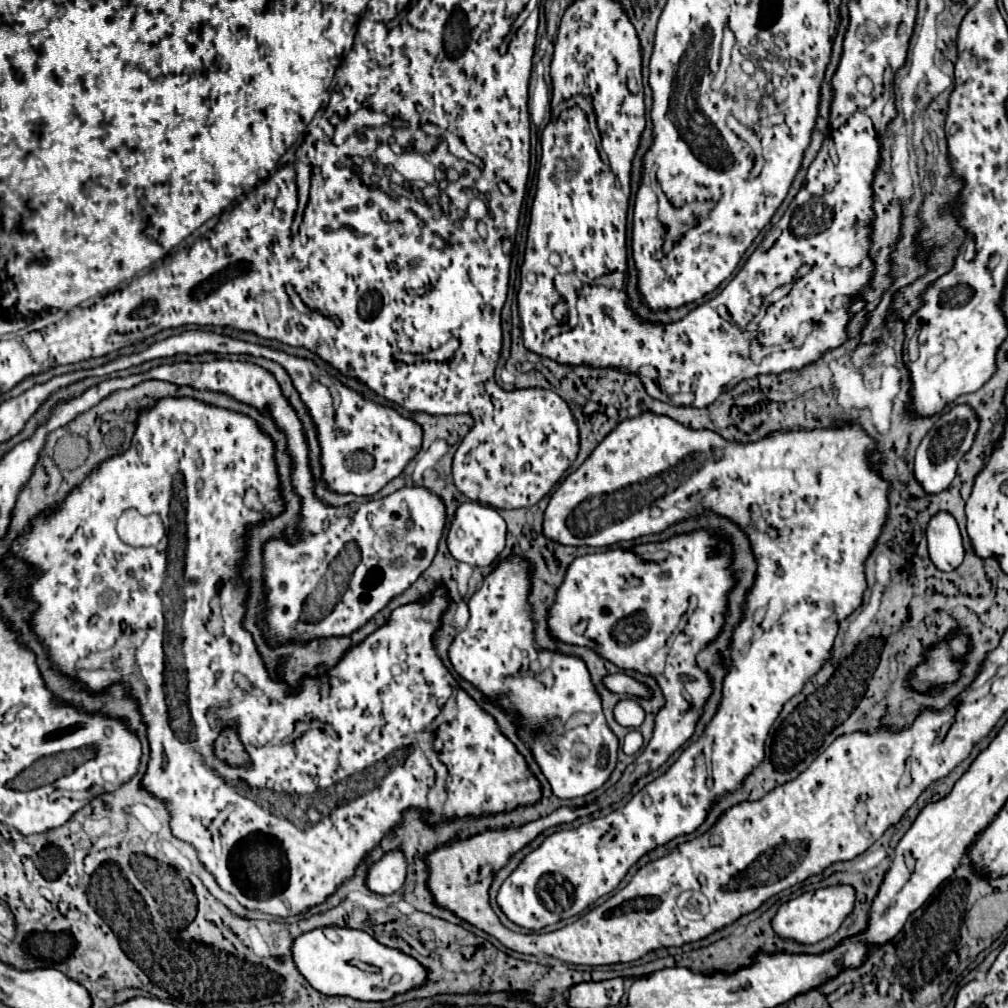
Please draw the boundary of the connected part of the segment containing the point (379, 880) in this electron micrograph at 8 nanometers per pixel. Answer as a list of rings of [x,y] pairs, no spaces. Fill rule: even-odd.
[[[401,849],[387,851],[367,869],[367,887],[379,895],[391,895],[401,889],[407,873],[405,853]]]

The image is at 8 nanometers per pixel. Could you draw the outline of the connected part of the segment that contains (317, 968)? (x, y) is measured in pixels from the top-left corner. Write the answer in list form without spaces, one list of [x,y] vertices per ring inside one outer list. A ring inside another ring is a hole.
[[[327,927],[307,931],[295,939],[295,943],[291,945],[291,955],[299,973],[311,983],[311,987],[329,997],[349,995],[359,1001],[385,1001],[397,993],[405,993],[413,987],[419,987],[427,977],[423,965],[417,963],[413,957],[377,943],[365,931],[349,927]],[[353,961],[377,967],[379,971],[363,971],[355,967]]]

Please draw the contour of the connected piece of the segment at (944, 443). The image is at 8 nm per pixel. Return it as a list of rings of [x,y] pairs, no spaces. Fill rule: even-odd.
[[[957,405],[947,415],[939,415],[937,423],[925,435],[925,439],[921,441],[917,455],[915,455],[913,475],[925,493],[941,493],[949,487],[949,483],[955,477],[957,463],[971,449],[975,431],[977,431],[977,417],[969,405]]]

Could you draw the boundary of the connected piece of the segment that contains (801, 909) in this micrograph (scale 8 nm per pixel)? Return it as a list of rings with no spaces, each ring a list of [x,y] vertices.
[[[849,885],[803,893],[801,897],[795,897],[779,907],[777,915],[773,917],[773,929],[783,939],[795,939],[799,943],[817,943],[839,929],[843,919],[851,913],[853,901],[855,901],[855,891]]]

